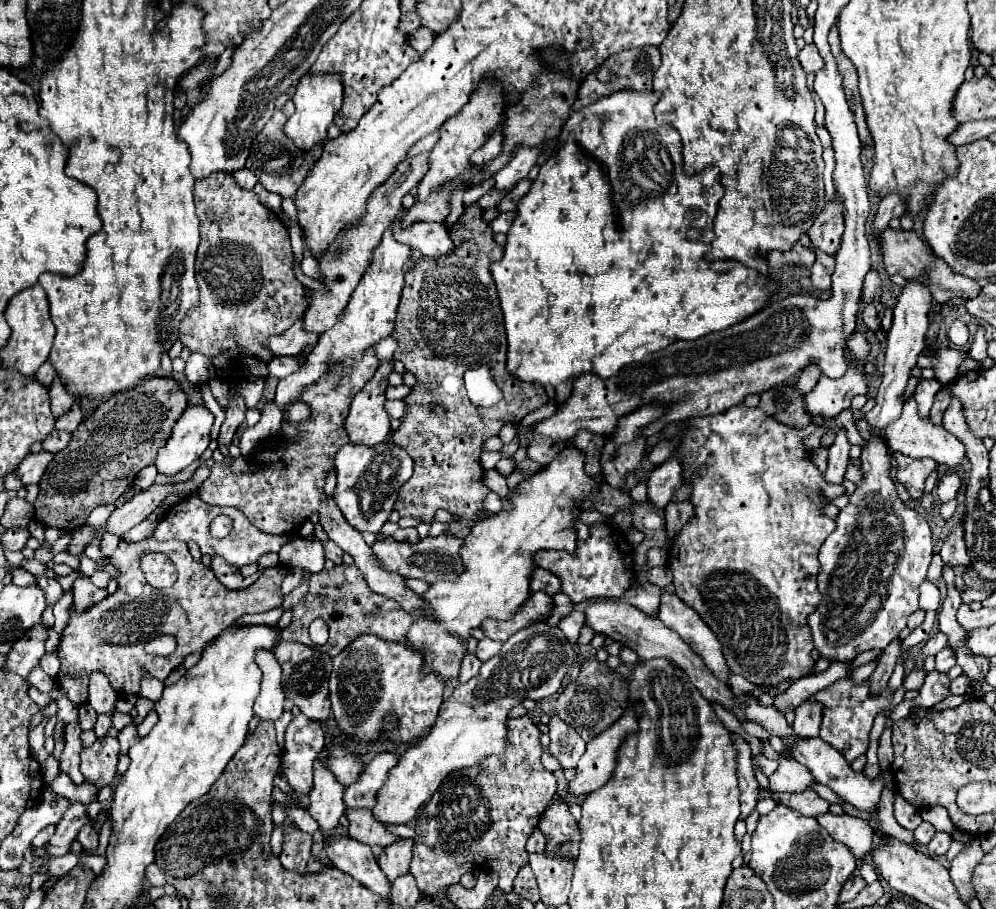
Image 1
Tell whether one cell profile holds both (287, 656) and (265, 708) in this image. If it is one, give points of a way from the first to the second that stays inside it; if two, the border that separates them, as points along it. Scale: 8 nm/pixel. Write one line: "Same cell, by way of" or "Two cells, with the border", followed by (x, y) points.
Two cells, with the border (273, 651), (274, 655), (276, 656), (276, 659), (278, 660), (278, 663), (280, 663), (280, 667), (282, 668), (281, 680), (286, 700)

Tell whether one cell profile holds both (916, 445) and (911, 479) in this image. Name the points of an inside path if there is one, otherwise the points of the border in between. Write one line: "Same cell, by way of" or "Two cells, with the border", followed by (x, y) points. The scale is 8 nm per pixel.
Two cells, with the border (893, 452), (900, 452), (903, 453), (905, 456), (914, 459), (929, 458), (929, 460), (934, 460), (939, 467)

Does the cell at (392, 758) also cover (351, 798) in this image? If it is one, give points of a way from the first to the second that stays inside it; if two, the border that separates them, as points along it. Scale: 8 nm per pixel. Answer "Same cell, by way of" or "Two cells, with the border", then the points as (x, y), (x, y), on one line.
Same cell, by way of (360, 788), (349, 796)

